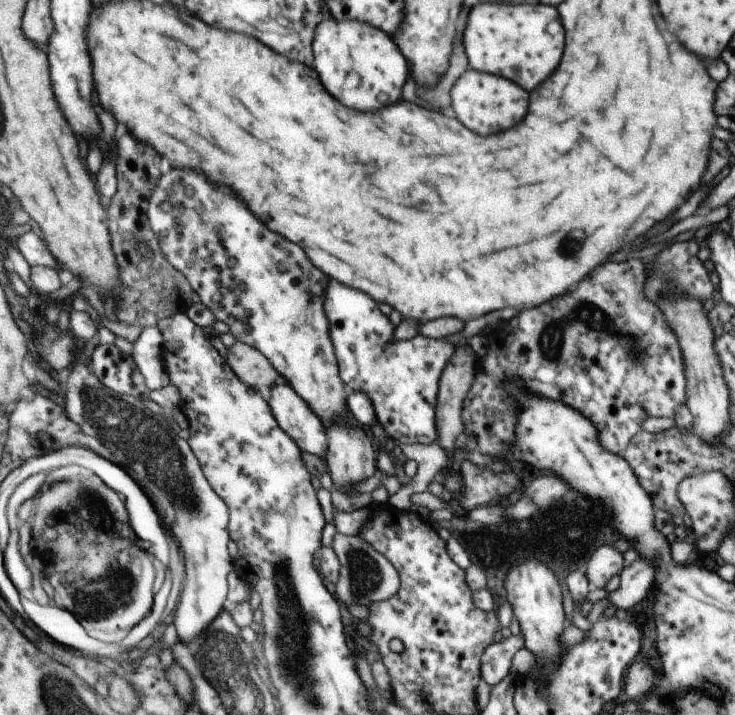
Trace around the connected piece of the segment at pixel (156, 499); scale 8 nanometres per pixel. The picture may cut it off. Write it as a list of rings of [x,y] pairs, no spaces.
[[[79,360],[71,367],[63,396],[67,416],[87,434],[97,436],[115,454],[117,464],[141,484],[161,520],[183,548],[187,580],[179,602],[175,602],[177,610],[171,620],[181,642],[191,644],[201,638],[207,626],[228,606],[227,576],[235,570],[235,560],[227,548],[231,540],[230,507],[211,486],[202,463],[193,454],[193,448],[189,448],[191,444],[177,435],[176,426],[163,418],[163,414],[152,413],[139,397],[117,395],[107,389],[85,362]]]

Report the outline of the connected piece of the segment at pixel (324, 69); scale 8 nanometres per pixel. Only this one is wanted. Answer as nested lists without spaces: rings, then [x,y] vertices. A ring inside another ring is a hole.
[[[332,17],[322,20],[314,30],[313,54],[311,67],[323,78],[327,94],[339,104],[359,112],[375,112],[401,98],[401,86],[407,80],[407,62],[383,30],[359,20],[337,22]],[[351,74],[359,78],[357,84],[351,84]]]

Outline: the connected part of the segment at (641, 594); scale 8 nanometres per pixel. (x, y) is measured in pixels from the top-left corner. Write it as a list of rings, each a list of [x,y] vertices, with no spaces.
[[[640,558],[630,566],[622,567],[619,574],[619,586],[605,598],[614,609],[627,610],[641,602],[652,587],[655,575],[653,560]]]

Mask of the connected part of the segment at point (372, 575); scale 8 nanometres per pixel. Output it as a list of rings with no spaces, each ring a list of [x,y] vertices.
[[[335,533],[331,550],[335,552],[339,562],[339,578],[333,585],[333,589],[339,602],[343,602],[345,606],[368,606],[371,602],[387,600],[397,593],[399,588],[397,570],[389,560],[383,558],[383,554],[379,554],[377,550],[371,548],[371,544],[361,540],[358,533],[349,536]]]

